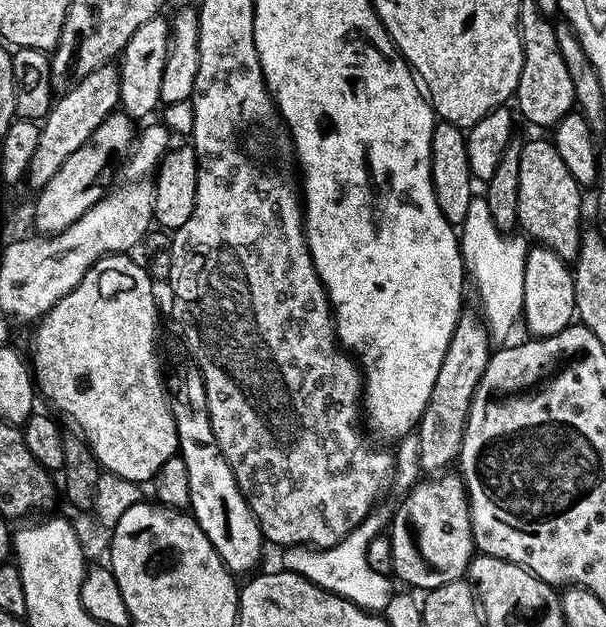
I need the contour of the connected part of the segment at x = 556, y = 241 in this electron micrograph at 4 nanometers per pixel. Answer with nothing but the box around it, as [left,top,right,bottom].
[517,141,583,264]

